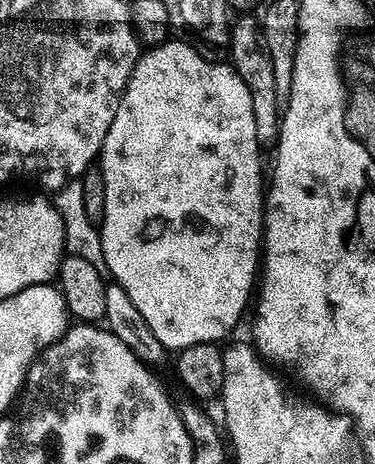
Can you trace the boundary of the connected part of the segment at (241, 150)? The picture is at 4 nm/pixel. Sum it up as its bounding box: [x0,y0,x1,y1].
[98,40,266,352]

